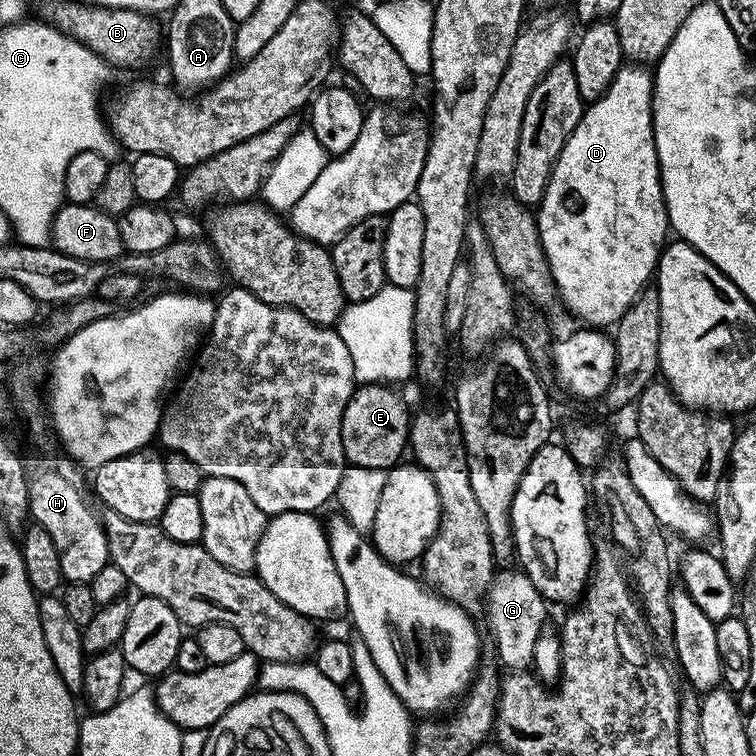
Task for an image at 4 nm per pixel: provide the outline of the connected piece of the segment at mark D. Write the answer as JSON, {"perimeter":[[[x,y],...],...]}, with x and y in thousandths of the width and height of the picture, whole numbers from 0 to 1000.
{"perimeter":[[[836,82],[817,93],[812,108],[807,108],[807,114],[799,120],[798,127],[782,134],[774,142],[765,167],[759,167],[754,183],[749,183],[749,193],[743,193],[743,204],[738,204],[735,218],[728,230],[728,241],[722,246],[722,257],[712,272],[712,279],[708,282],[709,298],[714,306],[717,331],[722,336],[730,366],[735,374],[739,401],[742,403],[746,401],[765,422],[772,423],[767,426],[778,431],[810,431],[813,430],[816,423],[823,421],[823,415],[828,415],[828,410],[841,398],[844,389],[858,380],[868,358],[868,352],[873,348],[873,336],[878,332],[881,319],[885,316],[882,312],[886,312],[884,279],[878,271],[878,253],[873,245],[873,216],[868,202],[865,167],[862,165],[864,110],[864,97],[845,83]]]}

